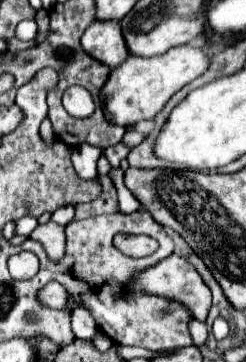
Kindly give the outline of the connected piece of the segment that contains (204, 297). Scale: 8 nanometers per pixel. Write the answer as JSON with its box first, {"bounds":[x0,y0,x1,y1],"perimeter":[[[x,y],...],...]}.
{"bounds":[136,254,212,322],"perimeter":[[[172,254],[172,256],[164,258],[162,262],[158,262],[156,266],[144,270],[144,274],[138,276],[136,288],[142,290],[142,292],[148,292],[148,294],[156,294],[156,296],[166,296],[166,298],[180,300],[182,304],[186,304],[192,310],[194,318],[202,320],[202,322],[206,320],[208,310],[210,310],[210,302],[212,302],[210,290],[204,284],[204,280],[200,278],[200,274],[196,272],[196,268],[188,260],[184,260],[182,256],[178,256],[178,254]]]}

